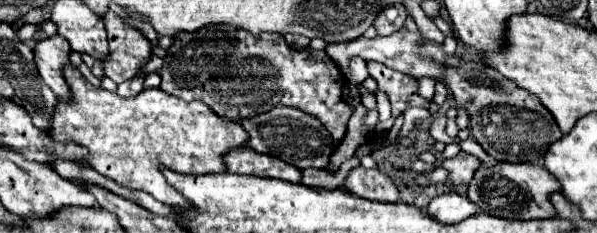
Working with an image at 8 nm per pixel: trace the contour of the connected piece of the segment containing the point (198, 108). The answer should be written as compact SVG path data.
M66 67L64 77L74 99L70 103L58 103L50 129L56 141L72 141L86 147L90 151L86 161L92 169L124 187L146 191L160 203L178 209L192 207L188 199L164 181L162 167L190 175L220 173L226 171L222 157L248 141L248 133L240 123L218 117L202 101L186 103L162 89L146 89L132 99L124 99L102 87L90 85L76 67Z

